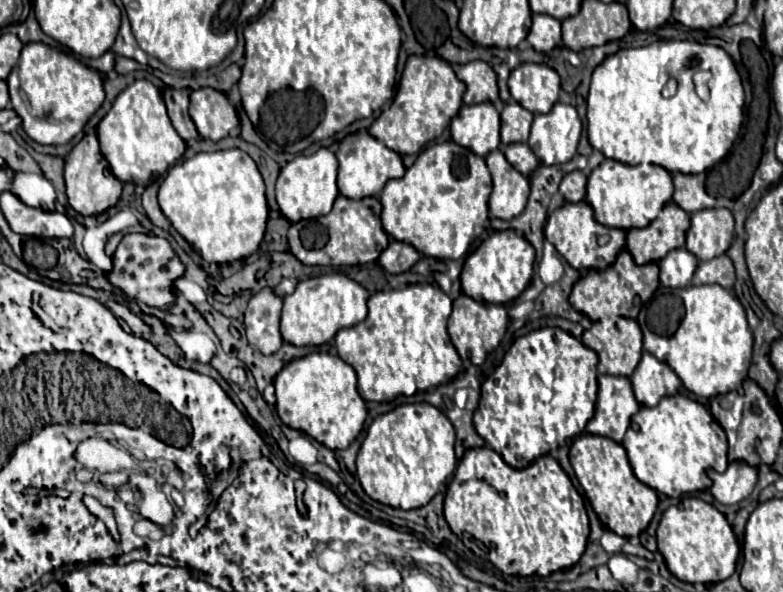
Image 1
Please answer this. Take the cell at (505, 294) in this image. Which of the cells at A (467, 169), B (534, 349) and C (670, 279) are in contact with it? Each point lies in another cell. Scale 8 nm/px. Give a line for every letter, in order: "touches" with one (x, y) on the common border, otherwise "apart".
A: touches (475, 250)
B: apart
C: apart

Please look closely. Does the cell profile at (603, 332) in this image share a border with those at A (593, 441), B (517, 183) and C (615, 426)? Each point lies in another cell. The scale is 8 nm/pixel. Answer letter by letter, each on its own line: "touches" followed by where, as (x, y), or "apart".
A: apart
B: apart
C: touches (614, 374)

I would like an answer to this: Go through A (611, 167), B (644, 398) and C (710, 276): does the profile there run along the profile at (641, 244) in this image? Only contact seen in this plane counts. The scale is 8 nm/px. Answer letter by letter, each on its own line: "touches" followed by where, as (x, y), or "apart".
A: touches (651, 220)
B: apart
C: apart

